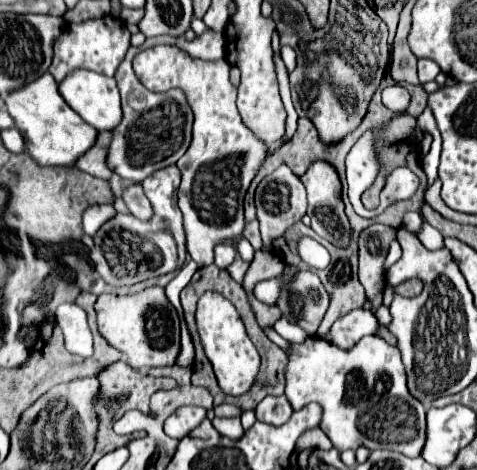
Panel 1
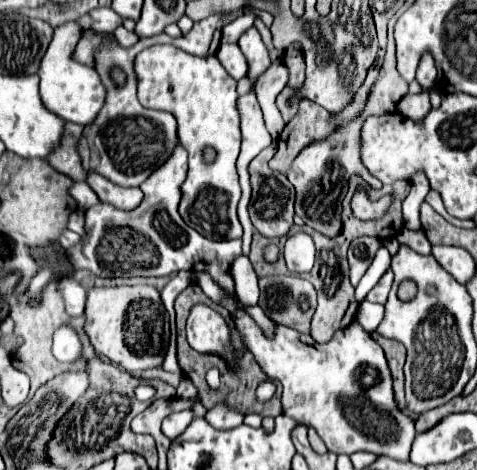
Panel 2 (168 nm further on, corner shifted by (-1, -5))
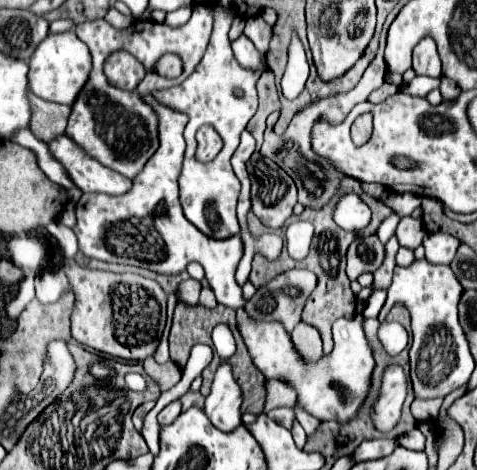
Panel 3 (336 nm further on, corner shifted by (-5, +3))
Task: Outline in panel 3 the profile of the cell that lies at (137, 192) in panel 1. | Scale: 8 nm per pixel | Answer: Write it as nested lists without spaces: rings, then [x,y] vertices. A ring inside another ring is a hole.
[[[57,136],[49,142],[53,156],[65,164],[69,176],[83,192],[103,192],[103,194],[125,194],[131,190],[133,182],[111,168],[105,168],[99,160],[87,156],[69,136]]]

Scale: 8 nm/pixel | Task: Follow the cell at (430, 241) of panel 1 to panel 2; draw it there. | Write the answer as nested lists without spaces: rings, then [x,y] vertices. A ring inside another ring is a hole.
[[[403,228],[403,230],[397,234],[397,240],[399,240],[401,244],[409,246],[411,250],[415,250],[417,254],[429,254],[429,252],[431,252],[431,244],[429,244],[429,240],[423,236],[421,230],[411,232],[411,230]]]

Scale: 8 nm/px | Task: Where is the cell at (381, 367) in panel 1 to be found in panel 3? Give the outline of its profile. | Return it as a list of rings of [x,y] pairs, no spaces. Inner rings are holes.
[[[243,308],[237,310],[237,328],[243,336],[243,342],[255,366],[267,378],[277,378],[289,384],[297,392],[297,406],[301,406],[311,416],[319,418],[321,422],[337,420],[345,424],[357,418],[359,408],[367,398],[367,392],[371,388],[371,374],[375,370],[375,358],[373,358],[373,348],[363,330],[361,314],[357,314],[351,320],[339,318],[332,327],[335,348],[329,354],[323,354],[319,360],[305,360],[297,352],[283,324],[259,322],[253,320],[253,316],[249,316]]]

